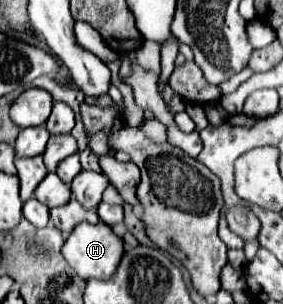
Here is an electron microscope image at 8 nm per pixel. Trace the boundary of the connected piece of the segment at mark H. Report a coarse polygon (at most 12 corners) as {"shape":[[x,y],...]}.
{"shape":[[104,222],[78,224],[62,256],[82,280],[112,278],[124,242]]}

